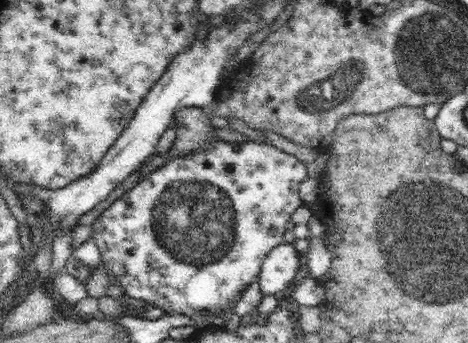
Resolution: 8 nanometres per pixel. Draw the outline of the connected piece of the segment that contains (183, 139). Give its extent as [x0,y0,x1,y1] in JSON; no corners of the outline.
[169,109,215,159]

